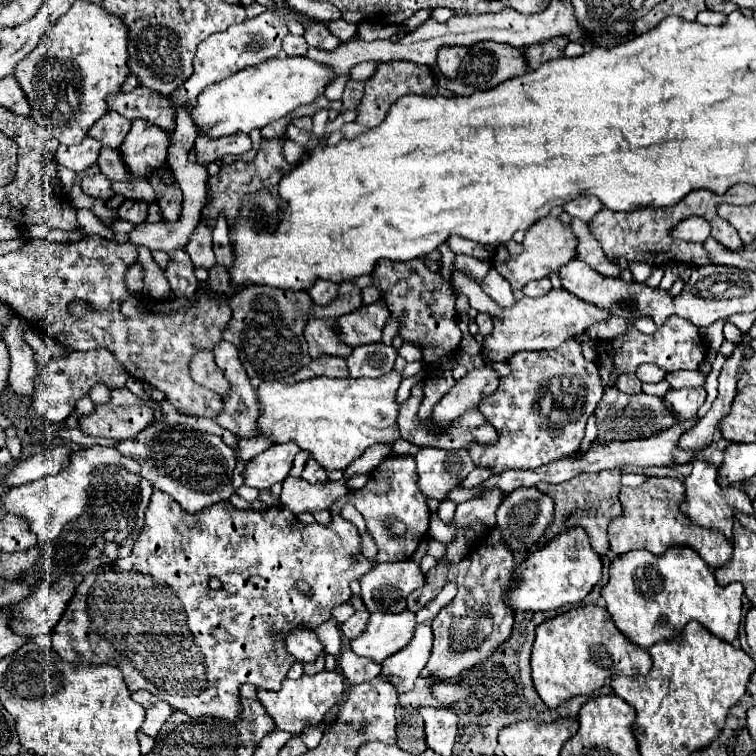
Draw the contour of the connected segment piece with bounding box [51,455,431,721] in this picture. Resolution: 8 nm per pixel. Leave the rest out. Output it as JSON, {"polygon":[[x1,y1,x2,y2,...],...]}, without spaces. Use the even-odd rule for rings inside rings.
{"polygon":[[391,455,387,457,377,469,371,471,369,475,369,481,363,489,355,489,355,491,349,491,345,497,341,497,337,503,333,503,331,507,331,523,329,525,319,525,319,523,311,523,311,525,305,525,301,523,287,507,269,507,269,509,263,509,263,511,253,511,253,509,237,509,233,507,229,501,221,501,221,503,215,503,195,515,191,513,183,513,183,509,177,505,177,501,167,495,167,493,161,493,157,489,153,489,153,495,151,495,151,503,147,507,147,513,145,513,145,527,131,551,131,555,127,559,117,559,113,561,111,565,103,565,99,567,97,571,89,573,81,585,75,589,75,595,71,597,71,601,67,603,67,609,61,617,61,621,57,623,55,631,51,633,53,637,53,649,59,653,59,657,63,661,69,661,69,663,101,663,101,665,115,665,121,669,123,673,123,679,129,687,129,691,139,691,139,689,145,689,149,691,151,695,167,701,173,709,181,709,185,713,189,713,191,717,201,717,201,715,213,715,213,717,221,717,221,719,237,719,239,715,239,687,243,683,251,683,255,687,261,687,261,689,269,689,269,691,279,691,281,689,281,681,287,677,287,671,289,667,295,663,295,657,291,657,287,651,285,651,285,635,291,631,291,629,307,629,307,627,319,627,321,623,329,621,331,619,331,609,339,603,345,603,349,597,351,597,351,589,349,589,349,583,363,577,365,573,369,573,373,569,373,565,377,563,395,563,395,561,403,561,407,557,411,557,417,549,417,545,427,537,427,525,429,525,429,507,427,507,427,497,423,497,423,493,419,493,419,485,417,485,417,479,415,477,415,459,411,455],[343,503,351,503,355,505,355,509,363,515,365,523,367,523,367,531,371,533,373,541,377,543,379,551,377,551,377,557,375,559,367,559,363,553,361,553,361,535,357,531,357,527,351,523,351,521,345,521,339,511,341,511,341,505],[389,521,413,521,413,523,407,523,407,531,403,535,393,535,391,529,389,529],[351,555,357,555,359,563,357,565,351,565],[209,577,219,577,223,587,221,589,209,589],[303,579,309,583,313,595,307,597,303,595,295,583]]}

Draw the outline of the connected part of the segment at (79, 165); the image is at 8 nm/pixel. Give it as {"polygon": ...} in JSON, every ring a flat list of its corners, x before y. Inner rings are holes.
{"polygon":[[85,137,79,145,59,145,57,147,57,161,69,169,73,169,75,173,83,173,87,171,91,165,97,163,99,157,99,149,103,145,99,145,99,141]]}

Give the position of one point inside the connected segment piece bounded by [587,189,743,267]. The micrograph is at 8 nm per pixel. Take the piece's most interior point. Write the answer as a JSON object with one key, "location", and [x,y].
{"location":[642,236]}

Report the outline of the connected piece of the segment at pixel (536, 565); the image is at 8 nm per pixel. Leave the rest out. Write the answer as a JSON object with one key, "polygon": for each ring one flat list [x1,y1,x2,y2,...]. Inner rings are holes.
{"polygon":[[575,527,559,533,547,545,531,553,517,569,513,571,515,585,505,593,505,603,513,611,549,611,563,605,577,605,601,579,601,557,591,549,587,531]]}

